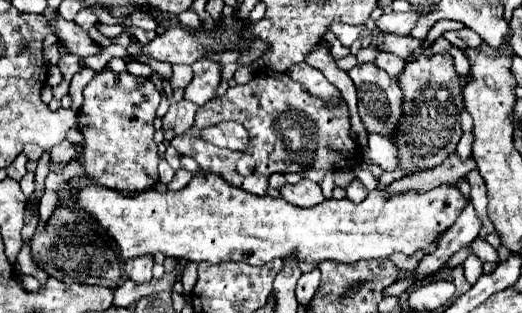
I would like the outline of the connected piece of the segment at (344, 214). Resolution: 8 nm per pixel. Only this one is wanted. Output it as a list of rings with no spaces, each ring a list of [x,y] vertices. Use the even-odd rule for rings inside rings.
[[[198,172],[190,184],[178,192],[158,192],[144,190],[138,196],[126,196],[122,192],[102,188],[102,186],[86,186],[76,192],[76,208],[86,210],[94,216],[106,232],[116,240],[122,256],[134,258],[140,254],[156,254],[162,252],[172,258],[184,258],[190,262],[246,262],[252,266],[264,266],[274,258],[294,256],[298,262],[320,264],[324,260],[354,264],[360,260],[372,258],[388,258],[394,252],[402,252],[412,256],[414,252],[430,254],[436,250],[436,240],[444,234],[454,220],[464,210],[464,194],[454,184],[440,184],[428,192],[402,192],[388,194],[372,190],[362,204],[352,204],[348,198],[344,200],[324,200],[316,206],[298,208],[288,204],[282,198],[270,196],[254,196],[236,186],[230,186],[222,176],[214,172]]]

